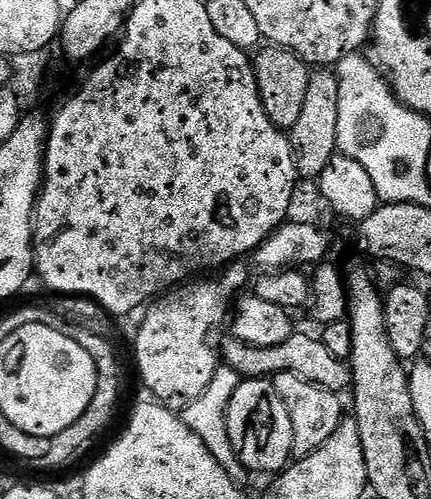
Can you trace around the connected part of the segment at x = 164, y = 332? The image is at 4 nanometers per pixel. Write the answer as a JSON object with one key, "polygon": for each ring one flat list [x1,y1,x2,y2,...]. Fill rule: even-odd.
{"polygon":[[230,263,218,279,205,277,202,283,186,282,158,298,144,312,145,320,137,331,137,371,156,402,170,409,184,409,211,385,211,377,219,366,219,351,213,348,213,338,224,323,226,326,231,304,251,283,251,275,249,279,243,264]]}

